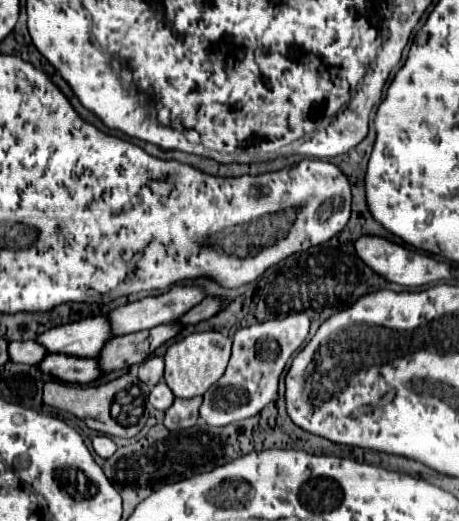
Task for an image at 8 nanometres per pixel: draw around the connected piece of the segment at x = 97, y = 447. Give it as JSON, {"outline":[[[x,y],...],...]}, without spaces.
{"outline":[[[95,436],[93,438],[93,450],[99,458],[109,458],[111,454],[115,454],[117,446],[109,436]]]}

